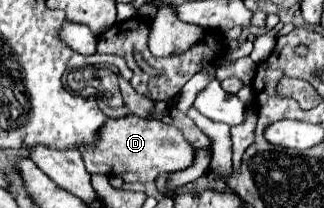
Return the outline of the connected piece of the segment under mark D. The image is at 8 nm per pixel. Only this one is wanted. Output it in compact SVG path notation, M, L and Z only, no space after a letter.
M138 116L106 120L96 136L96 142L82 144L78 150L90 174L108 174L108 176L116 174L124 182L142 182L142 184L156 180L158 174L184 170L194 160L194 150L176 128L170 128L160 120L144 120Z

